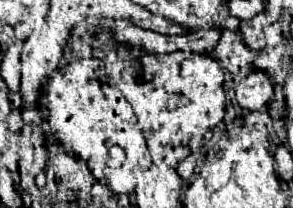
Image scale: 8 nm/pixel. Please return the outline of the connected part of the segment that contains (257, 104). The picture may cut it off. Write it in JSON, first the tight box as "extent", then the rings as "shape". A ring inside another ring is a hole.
{"extent":[235,69,273,111],"shape":[[[251,69],[243,77],[243,81],[237,85],[235,99],[241,109],[257,111],[257,109],[265,107],[267,101],[271,101],[271,93],[273,93],[273,83],[271,83],[269,75]]]}

